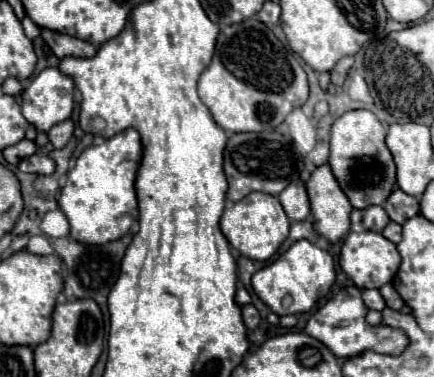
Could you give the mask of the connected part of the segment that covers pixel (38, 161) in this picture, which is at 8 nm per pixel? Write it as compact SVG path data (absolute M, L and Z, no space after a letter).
M31 155L19 163L19 169L25 173L37 173L37 175L53 175L55 173L55 161L51 157Z

